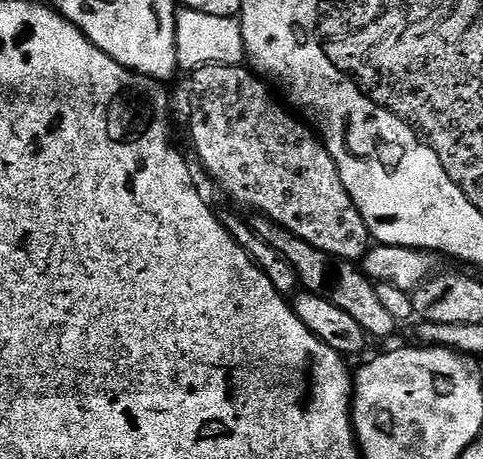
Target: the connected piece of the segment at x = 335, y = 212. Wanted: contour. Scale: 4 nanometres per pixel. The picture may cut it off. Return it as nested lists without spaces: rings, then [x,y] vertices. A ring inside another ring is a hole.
[[[209,64],[193,69],[187,76],[190,76],[186,80],[190,138],[203,166],[218,179],[219,186],[235,200],[233,203],[255,208],[255,213],[284,225],[289,232],[326,253],[336,254],[346,260],[361,259],[369,245],[370,235],[362,212],[351,201],[340,178],[338,164],[321,135],[305,119],[295,115],[285,103],[277,104],[274,101],[275,93],[249,67]]]

